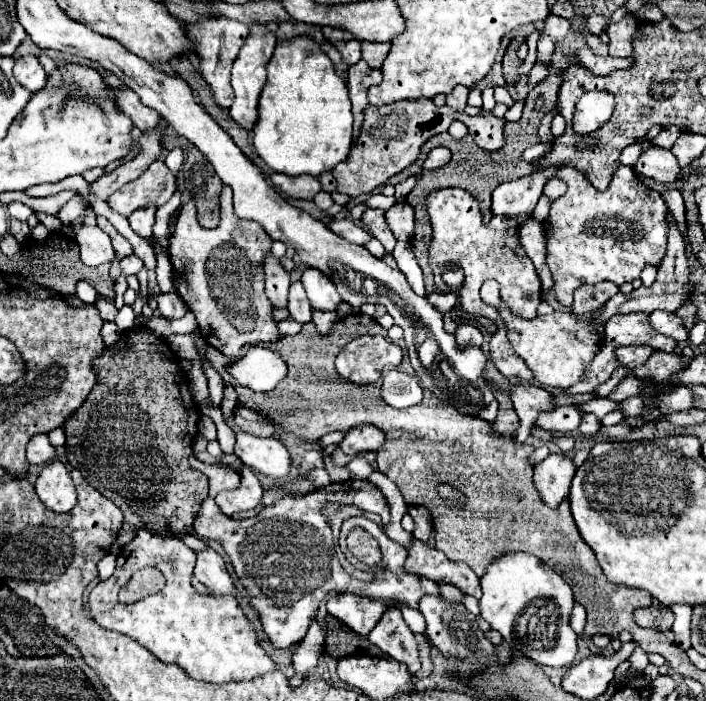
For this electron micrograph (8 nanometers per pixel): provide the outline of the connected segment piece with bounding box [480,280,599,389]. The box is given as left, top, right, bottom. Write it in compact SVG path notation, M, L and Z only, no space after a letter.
M494 280L486 281L480 289L480 297L486 303L492 303L497 307L501 319L507 327L507 337L515 349L515 353L527 363L527 367L533 371L533 377L539 385L549 385L557 389L571 387L573 383L581 381L581 373L585 369L585 363L591 363L597 349L599 349L599 333L595 333L587 319L575 319L571 313L549 313L533 319L523 319L517 313L513 313L497 295L495 286L499 286Z

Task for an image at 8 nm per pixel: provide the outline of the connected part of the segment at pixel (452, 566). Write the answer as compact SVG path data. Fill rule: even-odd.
M413 541L405 569L407 573L413 573L413 575L451 583L459 587L463 593L469 593L475 599L481 599L479 577L469 569L469 565L453 563L439 549L429 549L421 541Z

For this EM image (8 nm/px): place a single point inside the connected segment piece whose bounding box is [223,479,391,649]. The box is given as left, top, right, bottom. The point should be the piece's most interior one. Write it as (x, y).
(284, 556)

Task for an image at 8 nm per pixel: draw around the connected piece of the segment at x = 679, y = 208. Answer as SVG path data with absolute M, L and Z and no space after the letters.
M675 185L667 187L667 191L663 193L663 199L665 199L669 211L673 213L673 217L677 221L681 233L685 233L685 229L687 229L687 225L685 225L685 205L683 205L683 197L681 197L679 189Z

